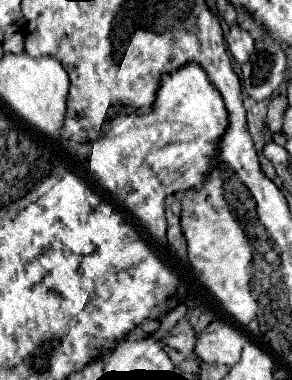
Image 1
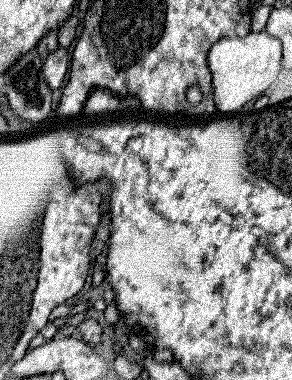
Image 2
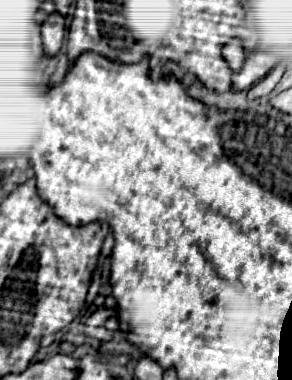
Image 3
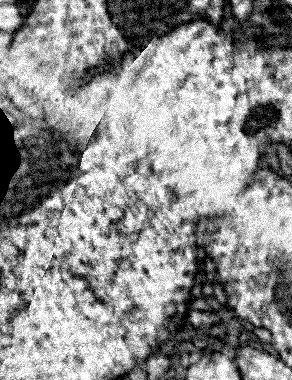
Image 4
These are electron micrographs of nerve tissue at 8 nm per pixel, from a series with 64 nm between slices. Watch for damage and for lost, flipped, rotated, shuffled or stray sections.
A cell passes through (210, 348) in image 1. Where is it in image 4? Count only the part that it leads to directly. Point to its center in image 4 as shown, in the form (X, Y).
(260, 372)

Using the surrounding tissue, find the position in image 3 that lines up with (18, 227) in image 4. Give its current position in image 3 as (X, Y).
(273, 203)

